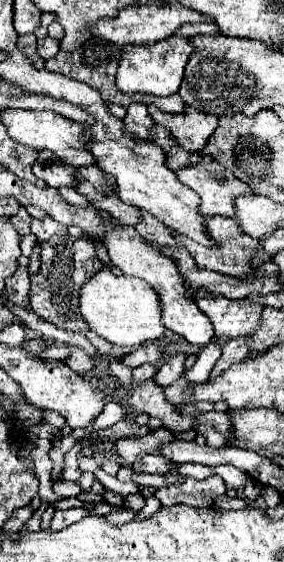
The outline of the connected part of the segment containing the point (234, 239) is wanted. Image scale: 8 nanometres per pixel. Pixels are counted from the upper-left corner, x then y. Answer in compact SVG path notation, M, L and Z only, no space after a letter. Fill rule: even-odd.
M220 215L204 217L204 227L206 227L206 233L210 235L212 245L200 245L200 243L192 241L190 237L182 235L182 247L188 249L188 253L194 257L194 261L200 269L208 269L208 271L216 271L216 273L232 275L232 277L250 277L256 271L256 269L250 267L250 261L254 257L258 241L240 233L240 227L238 227L236 219L220 217Z

